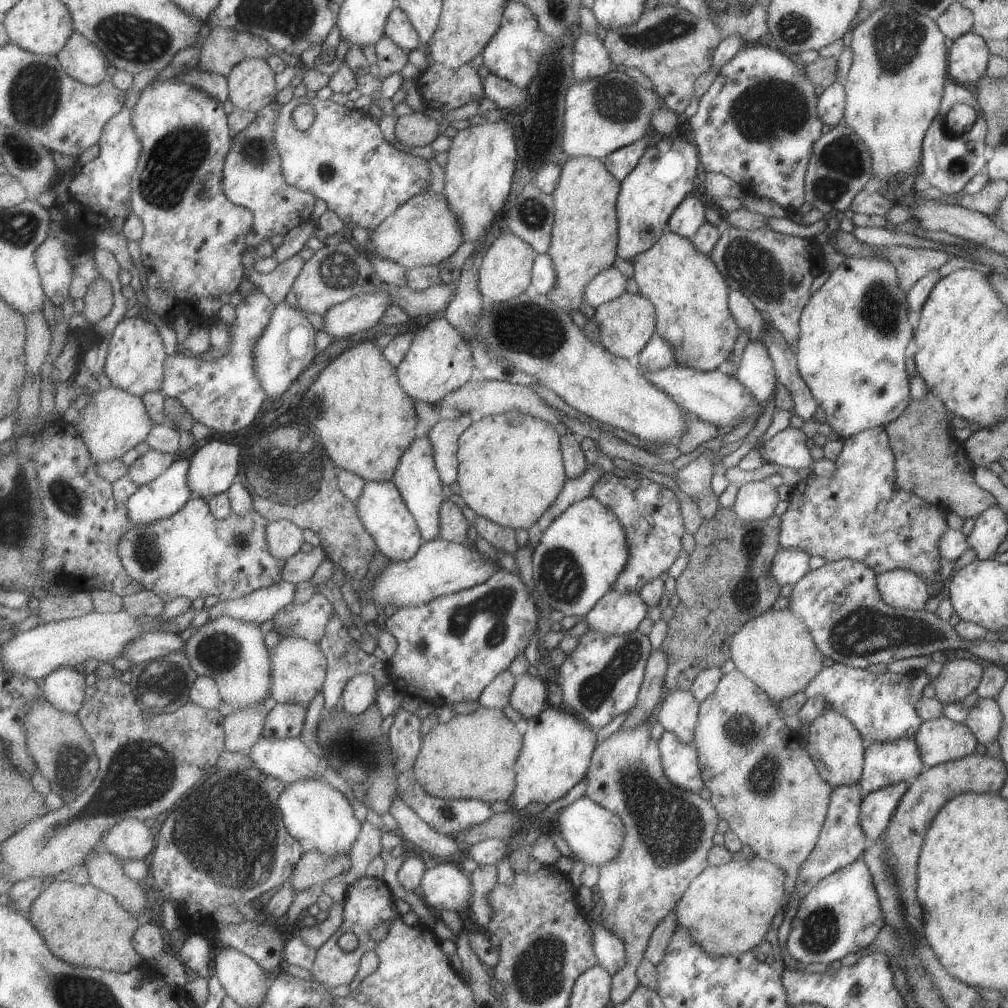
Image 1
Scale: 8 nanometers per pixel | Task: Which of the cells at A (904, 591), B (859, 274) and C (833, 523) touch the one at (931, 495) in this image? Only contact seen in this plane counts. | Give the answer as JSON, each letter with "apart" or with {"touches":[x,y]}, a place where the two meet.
{"A":"apart","B":{"touches":[900,414]},"C":{"touches":[895,476]}}

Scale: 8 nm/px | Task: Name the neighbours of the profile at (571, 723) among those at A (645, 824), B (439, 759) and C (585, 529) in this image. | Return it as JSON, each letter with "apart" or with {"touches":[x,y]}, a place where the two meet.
{"A":{"touches":[589,762]},"B":{"touches":[515,763]},"C":"apart"}

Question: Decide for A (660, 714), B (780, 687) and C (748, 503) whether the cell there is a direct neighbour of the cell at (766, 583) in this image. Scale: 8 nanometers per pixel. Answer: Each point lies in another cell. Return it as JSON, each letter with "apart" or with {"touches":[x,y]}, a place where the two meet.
{"A":{"touches":[677,689]},"B":{"touches":[742,625]},"C":{"touches":[749,519]}}

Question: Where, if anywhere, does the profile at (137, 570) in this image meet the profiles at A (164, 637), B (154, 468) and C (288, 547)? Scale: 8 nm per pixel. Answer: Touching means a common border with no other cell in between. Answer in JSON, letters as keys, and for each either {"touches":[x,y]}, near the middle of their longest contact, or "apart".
{"A":"apart","B":"apart","C":{"touches":[268,548]}}

